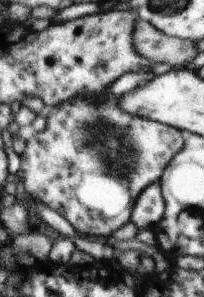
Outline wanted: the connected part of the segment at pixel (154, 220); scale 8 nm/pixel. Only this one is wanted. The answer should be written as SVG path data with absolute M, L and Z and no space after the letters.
M160 182L147 187L135 203L131 221L139 230L151 230L155 226L159 227L160 222L166 213L166 200L162 193Z

